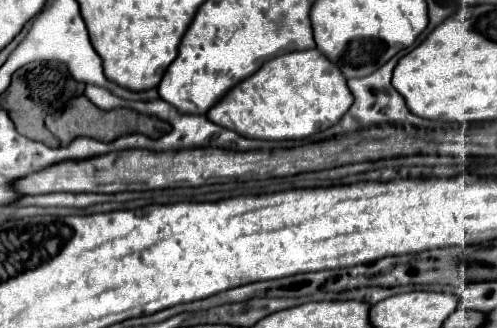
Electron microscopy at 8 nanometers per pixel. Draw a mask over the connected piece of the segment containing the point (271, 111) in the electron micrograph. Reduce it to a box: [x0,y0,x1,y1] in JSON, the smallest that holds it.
[207,50,351,140]

